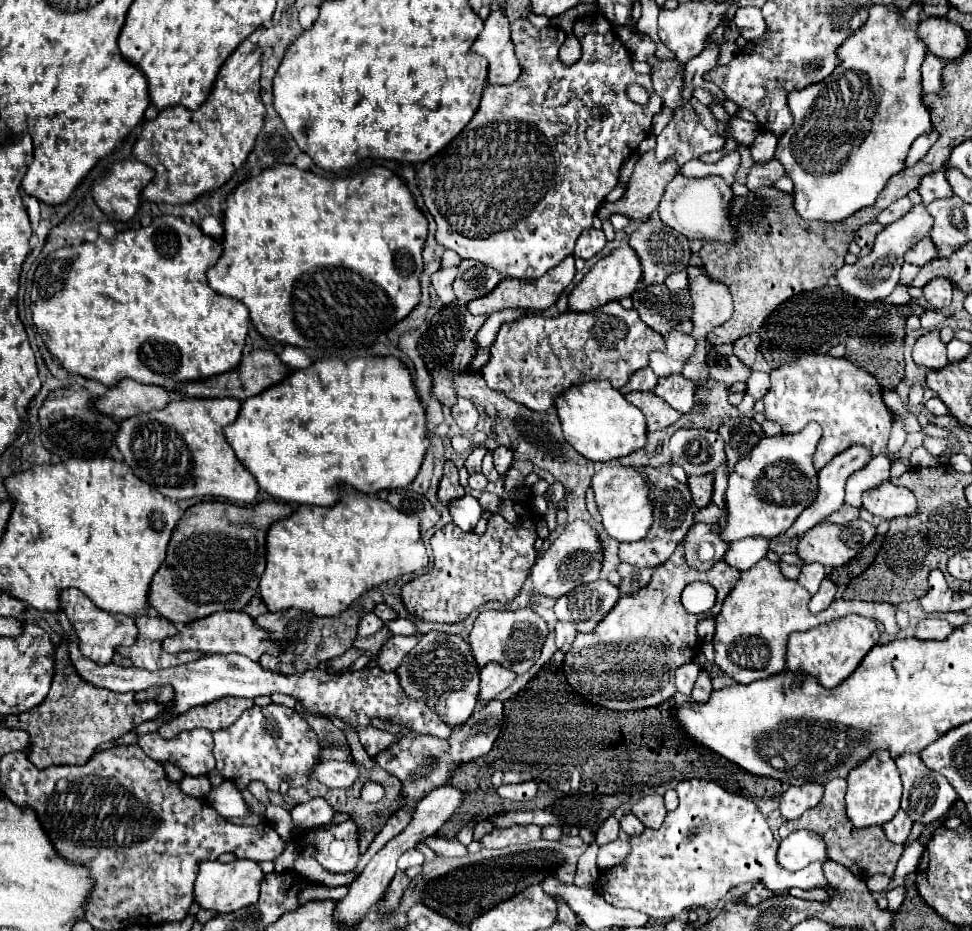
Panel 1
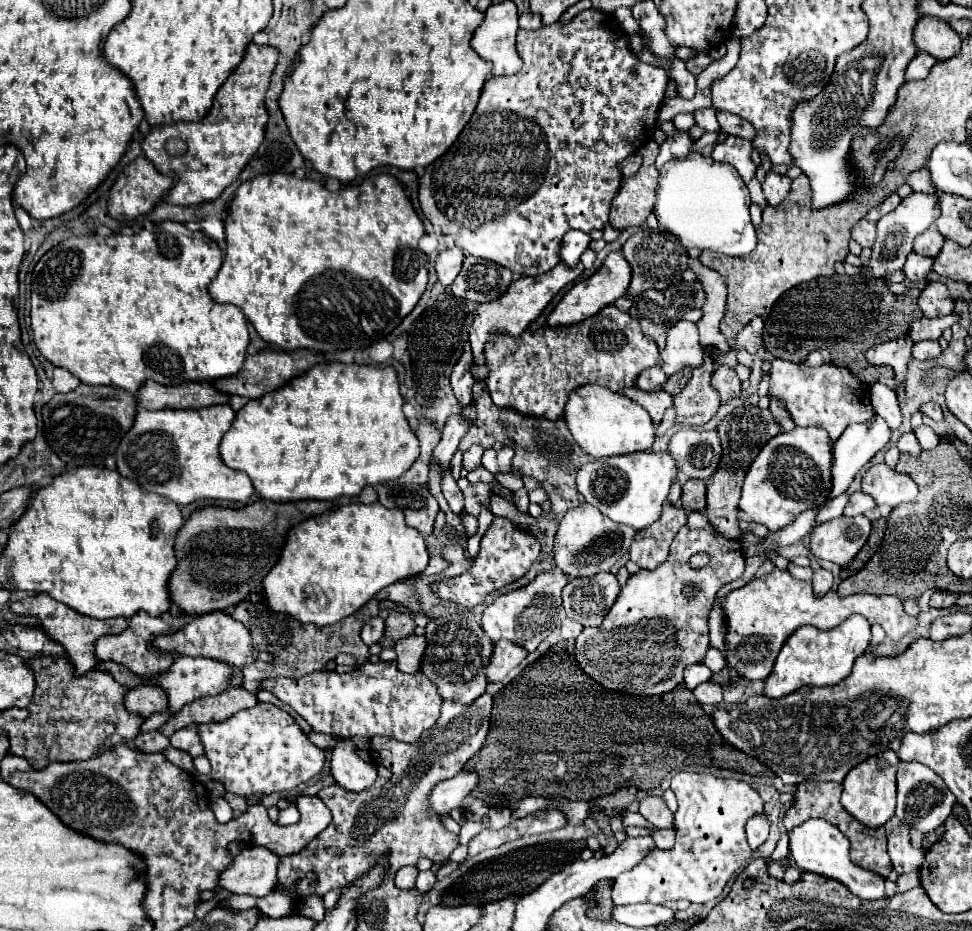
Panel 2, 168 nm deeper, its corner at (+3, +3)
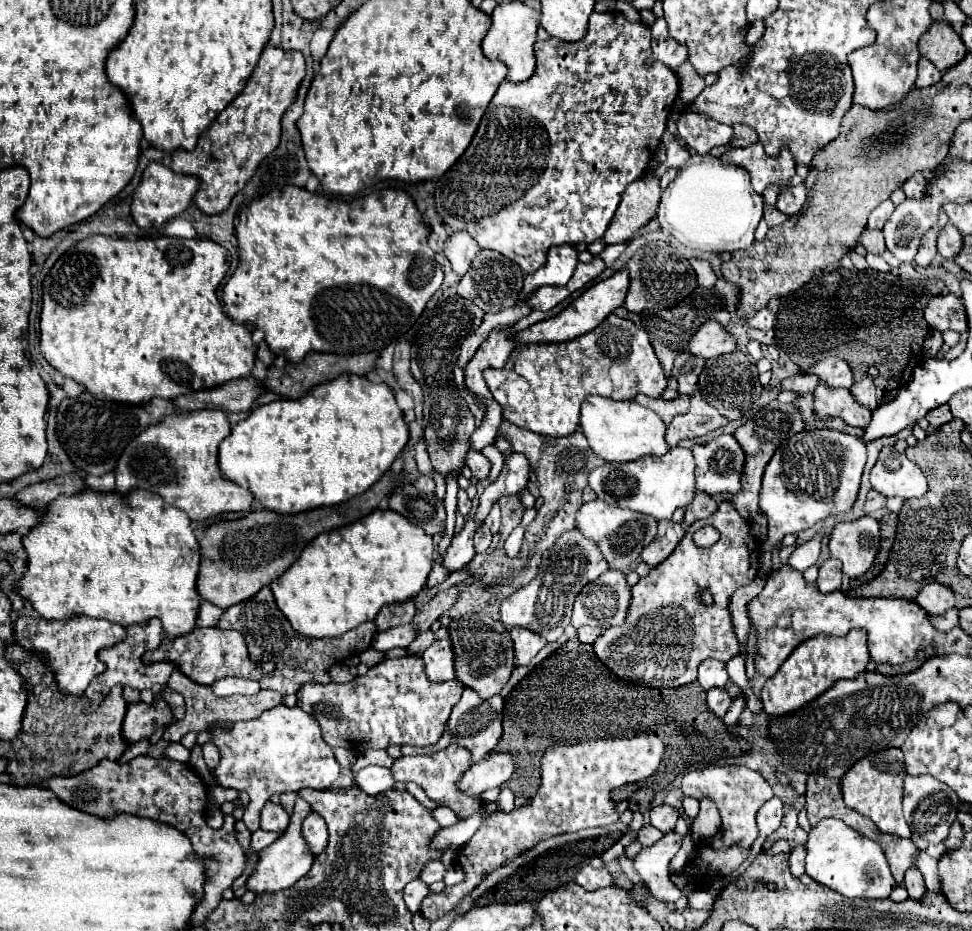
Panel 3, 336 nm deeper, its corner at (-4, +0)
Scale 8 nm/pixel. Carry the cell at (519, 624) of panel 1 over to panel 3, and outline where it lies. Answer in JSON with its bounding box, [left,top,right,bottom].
[501,528,609,642]

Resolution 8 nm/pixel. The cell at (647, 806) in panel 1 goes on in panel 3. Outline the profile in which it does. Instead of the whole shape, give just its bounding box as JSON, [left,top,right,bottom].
[651,804,679,834]

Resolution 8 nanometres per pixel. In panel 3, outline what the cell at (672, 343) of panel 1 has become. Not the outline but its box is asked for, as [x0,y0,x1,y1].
[687,320,737,360]

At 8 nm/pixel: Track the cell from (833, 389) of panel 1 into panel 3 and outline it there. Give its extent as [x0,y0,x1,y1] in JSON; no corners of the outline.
[815,380,871,426]

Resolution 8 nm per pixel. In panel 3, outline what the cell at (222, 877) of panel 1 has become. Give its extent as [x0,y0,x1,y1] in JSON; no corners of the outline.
[247,798,315,894]

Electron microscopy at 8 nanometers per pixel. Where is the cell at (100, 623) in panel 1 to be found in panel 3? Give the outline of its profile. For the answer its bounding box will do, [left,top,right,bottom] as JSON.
[13,616,125,696]

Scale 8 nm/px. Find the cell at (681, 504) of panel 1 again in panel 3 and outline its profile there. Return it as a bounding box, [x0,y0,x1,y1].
[641,520,685,568]

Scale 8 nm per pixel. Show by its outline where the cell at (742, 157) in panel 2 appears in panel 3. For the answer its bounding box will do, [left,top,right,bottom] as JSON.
[721,142,795,194]

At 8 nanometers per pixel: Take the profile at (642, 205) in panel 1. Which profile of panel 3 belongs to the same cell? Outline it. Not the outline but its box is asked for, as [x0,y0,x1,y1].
[603,174,661,246]

